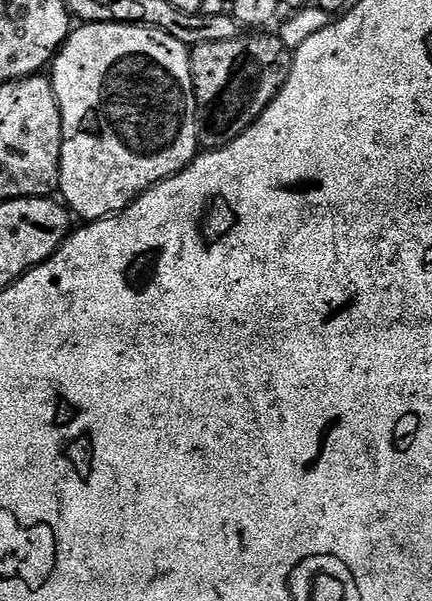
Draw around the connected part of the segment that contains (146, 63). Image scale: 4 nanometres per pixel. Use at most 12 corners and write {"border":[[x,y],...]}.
{"border":[[78,25],[51,63],[86,223],[199,153],[175,36]]}

